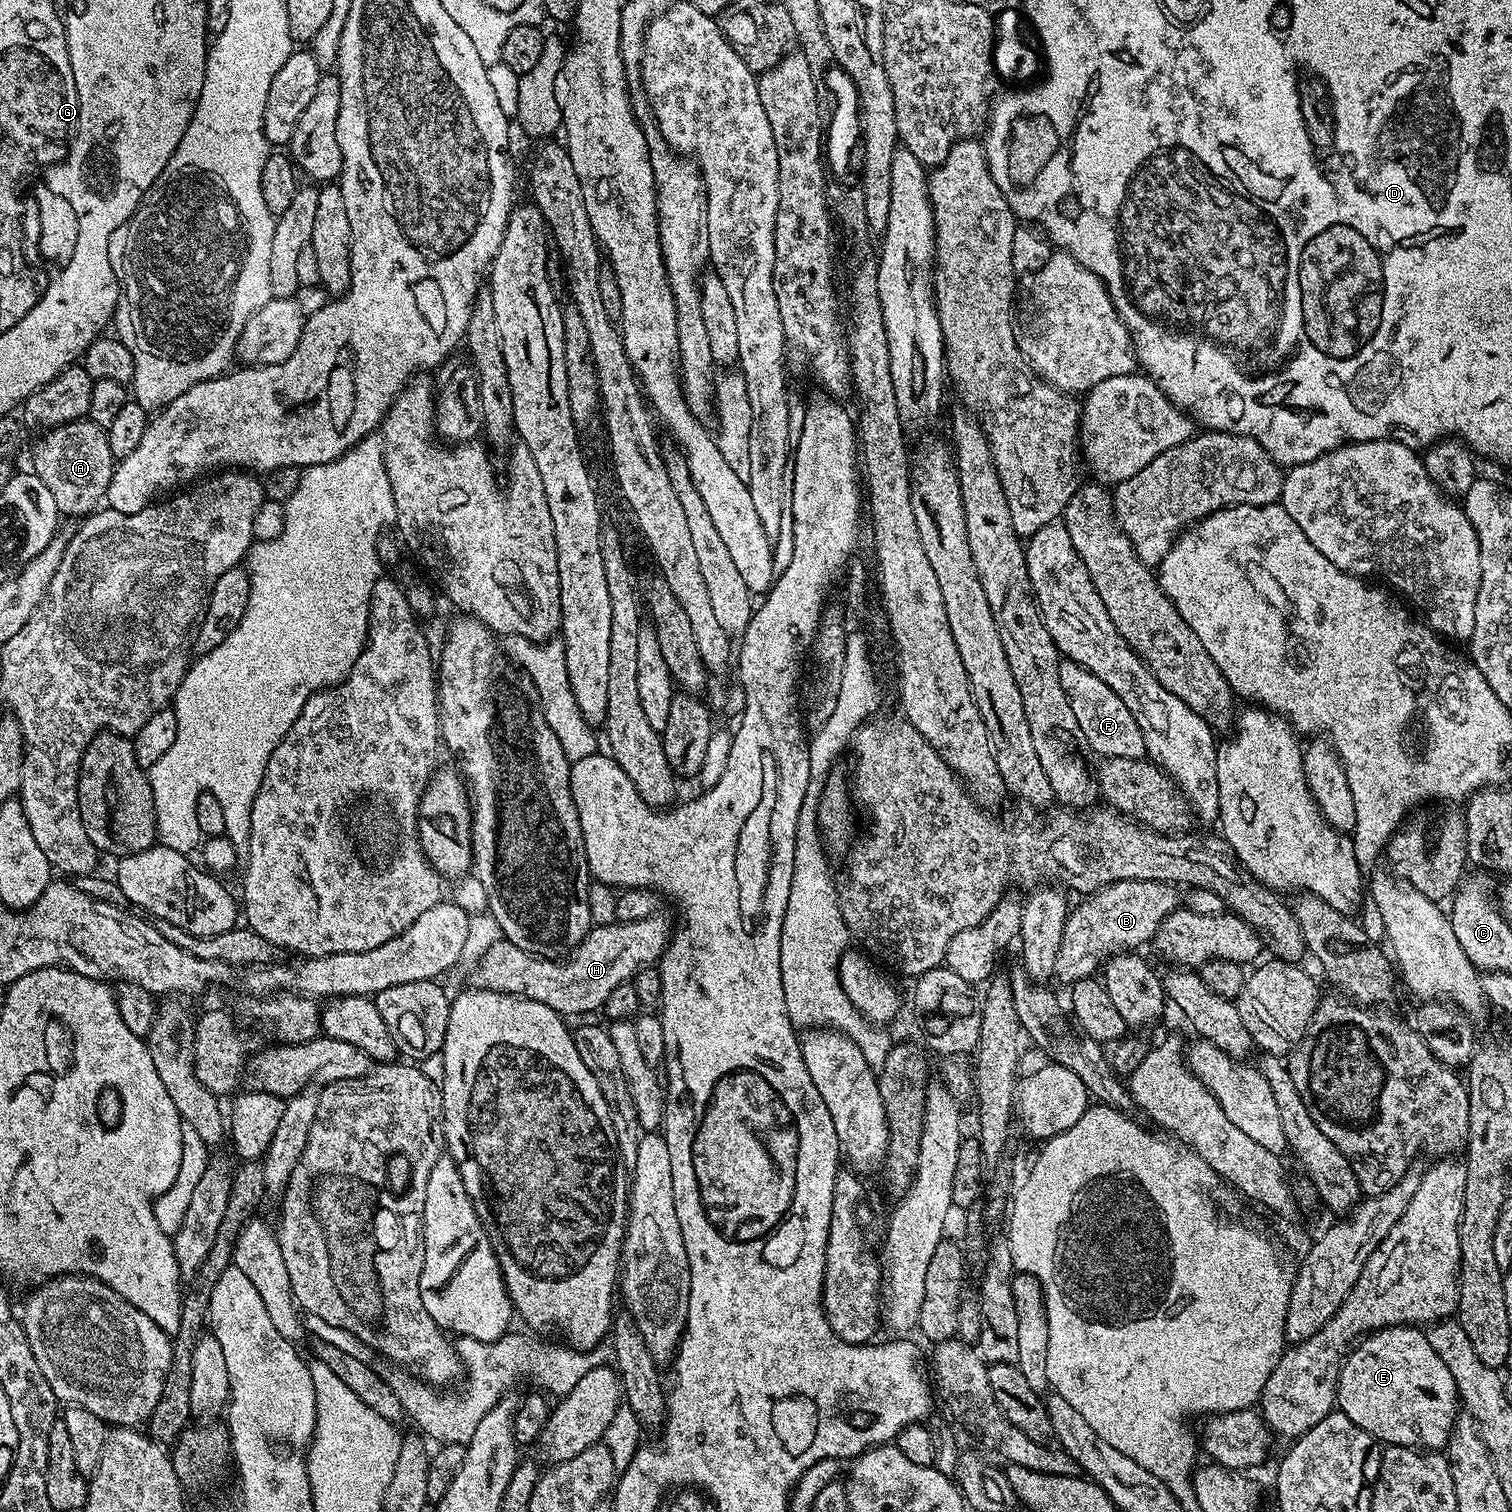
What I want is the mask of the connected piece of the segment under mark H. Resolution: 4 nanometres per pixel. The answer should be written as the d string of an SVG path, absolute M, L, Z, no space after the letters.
M653 914L640 921L595 925L567 959L548 960L535 956L522 950L522 946L514 946L514 942L501 938L475 961L471 983L485 992L501 992L542 1002L542 1006L550 1006L550 1010L565 1018L584 1016L587 1012L599 1013L613 990L629 983L637 972L651 969L668 949L674 928L660 915Z

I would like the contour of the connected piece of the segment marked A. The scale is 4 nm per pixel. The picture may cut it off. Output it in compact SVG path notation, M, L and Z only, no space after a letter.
M90 419L75 420L43 433L32 452L31 471L35 472L54 498L61 517L83 518L105 503L114 461L105 429Z

